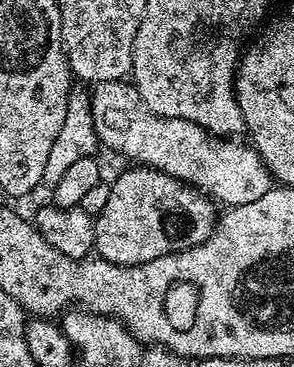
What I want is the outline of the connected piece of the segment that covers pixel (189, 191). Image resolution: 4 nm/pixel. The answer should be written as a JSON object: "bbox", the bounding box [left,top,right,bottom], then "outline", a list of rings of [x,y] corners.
{"bbox":[95,167,218,265],"outline":[[[129,167],[117,177],[117,182],[109,185],[107,204],[101,213],[96,214],[95,253],[100,260],[116,265],[138,265],[151,259],[159,259],[168,253],[178,253],[195,247],[210,237],[217,228],[218,210],[213,210],[214,202],[200,189],[186,185],[177,177],[167,175],[158,169],[148,167]]]}

